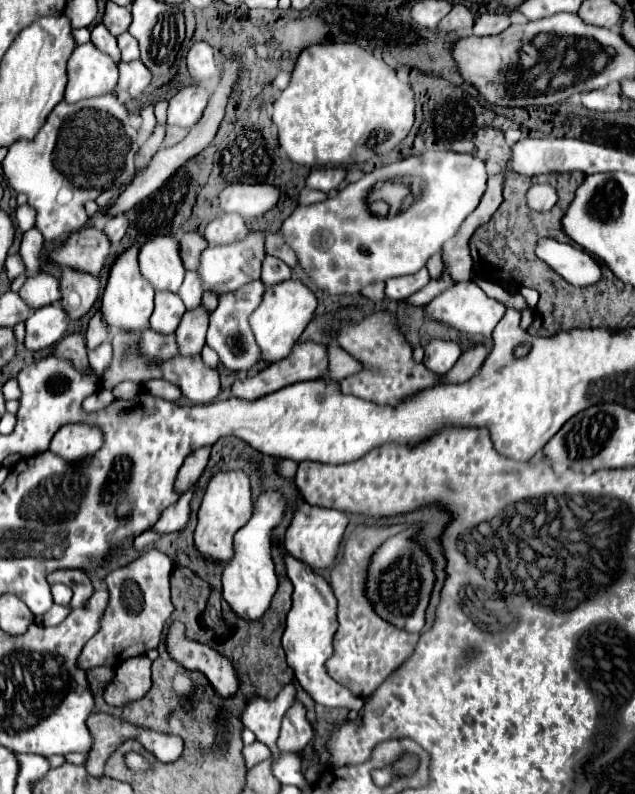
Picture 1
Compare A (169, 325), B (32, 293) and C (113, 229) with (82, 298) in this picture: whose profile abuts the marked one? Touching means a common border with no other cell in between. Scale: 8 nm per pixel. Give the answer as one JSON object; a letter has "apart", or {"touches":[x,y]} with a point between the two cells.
{"A":"apart","B":{"touches":[59,289]},"C":"apart"}

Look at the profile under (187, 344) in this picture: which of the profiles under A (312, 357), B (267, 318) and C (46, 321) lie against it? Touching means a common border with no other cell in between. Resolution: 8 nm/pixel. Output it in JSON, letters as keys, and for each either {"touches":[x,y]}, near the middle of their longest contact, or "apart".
{"A":"apart","B":"apart","C":"apart"}

